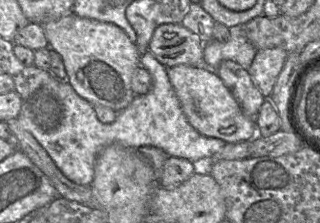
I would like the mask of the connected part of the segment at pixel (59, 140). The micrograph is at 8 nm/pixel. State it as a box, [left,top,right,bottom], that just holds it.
[17,50,226,186]

